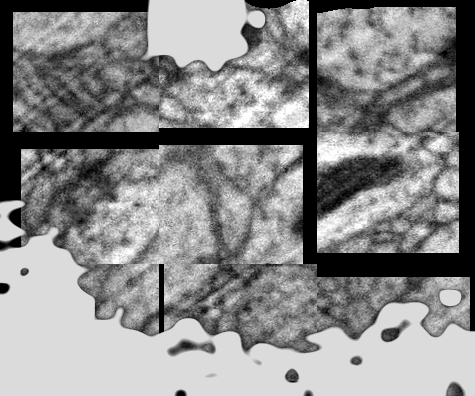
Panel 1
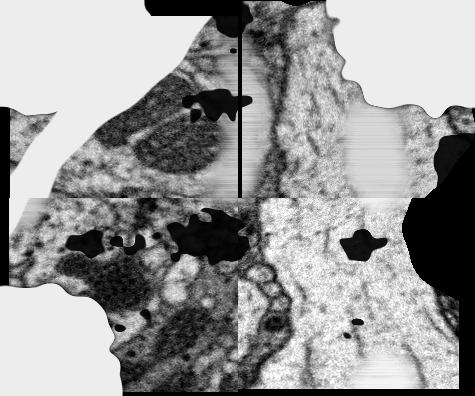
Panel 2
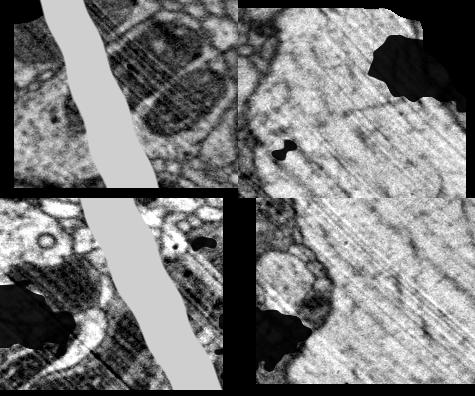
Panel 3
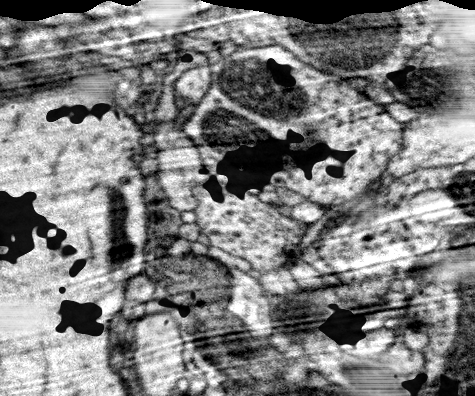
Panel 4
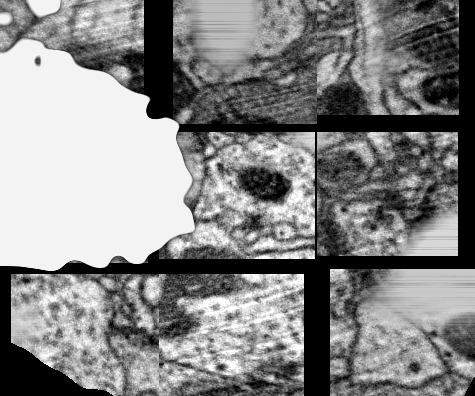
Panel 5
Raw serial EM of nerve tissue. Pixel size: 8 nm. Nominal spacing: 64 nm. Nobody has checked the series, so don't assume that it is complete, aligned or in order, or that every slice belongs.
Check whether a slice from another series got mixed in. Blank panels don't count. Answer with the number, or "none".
1

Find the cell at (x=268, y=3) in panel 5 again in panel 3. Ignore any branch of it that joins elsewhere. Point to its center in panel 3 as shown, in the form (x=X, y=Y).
(x=286, y=280)

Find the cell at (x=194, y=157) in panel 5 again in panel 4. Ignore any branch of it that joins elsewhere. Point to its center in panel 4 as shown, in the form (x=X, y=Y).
(x=179, y=169)

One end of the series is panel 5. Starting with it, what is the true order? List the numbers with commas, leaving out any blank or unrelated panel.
5, 4, 2, 3

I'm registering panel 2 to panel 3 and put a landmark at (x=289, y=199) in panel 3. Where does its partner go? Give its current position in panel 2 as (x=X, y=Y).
(x=252, y=225)

